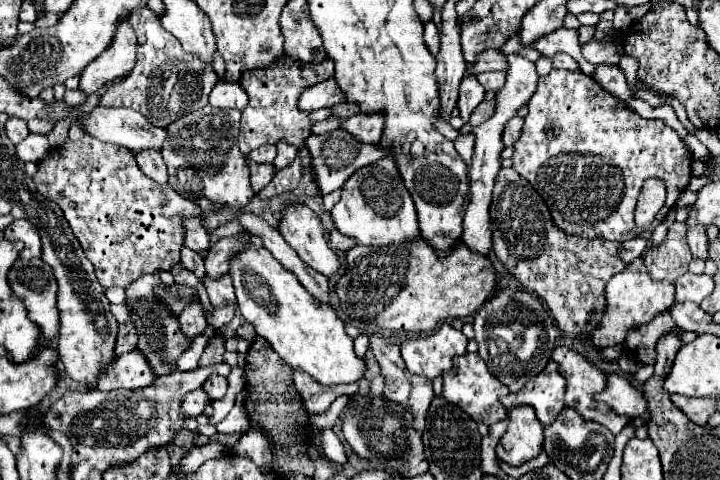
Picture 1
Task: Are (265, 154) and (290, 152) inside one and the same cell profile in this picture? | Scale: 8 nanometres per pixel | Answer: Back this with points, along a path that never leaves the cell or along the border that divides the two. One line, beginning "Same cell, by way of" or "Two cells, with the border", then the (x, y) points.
Two cells, with the border (273, 163), (277, 153), (275, 144)

